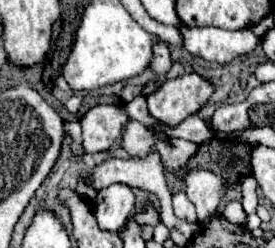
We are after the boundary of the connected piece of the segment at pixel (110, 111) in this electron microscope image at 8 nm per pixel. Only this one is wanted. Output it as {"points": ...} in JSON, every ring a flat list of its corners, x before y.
{"points":[[99,104,81,118,82,144,85,152,111,150,129,122,125,106]]}

